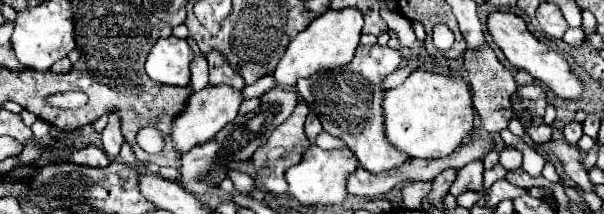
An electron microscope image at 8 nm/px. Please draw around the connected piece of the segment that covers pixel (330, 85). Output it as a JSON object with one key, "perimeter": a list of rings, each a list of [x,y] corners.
{"perimeter":[[[359,45],[353,61],[343,67],[317,71],[307,79],[299,79],[297,91],[309,109],[319,115],[323,129],[345,141],[355,153],[361,167],[371,173],[389,171],[401,167],[409,157],[403,151],[395,151],[383,135],[383,79],[401,65],[399,51],[383,45]]]}

